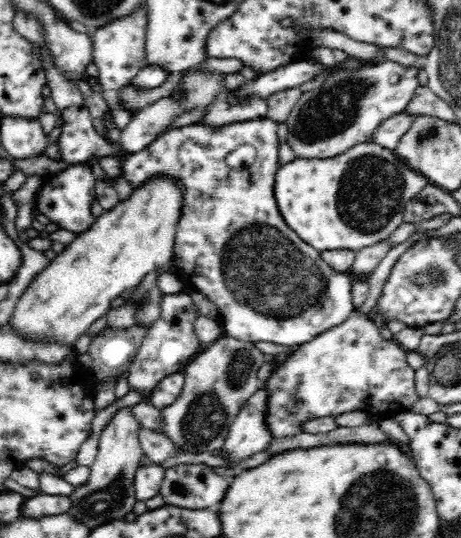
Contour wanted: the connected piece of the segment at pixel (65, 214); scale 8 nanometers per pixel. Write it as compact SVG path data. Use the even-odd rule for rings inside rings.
M89 161L68 165L57 172L48 172L41 190L36 194L34 213L45 215L59 229L67 229L79 235L96 220L91 212L91 203L96 200L95 185L96 178Z

